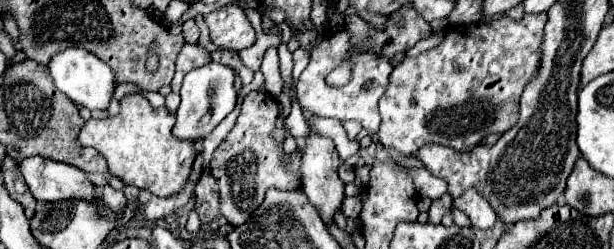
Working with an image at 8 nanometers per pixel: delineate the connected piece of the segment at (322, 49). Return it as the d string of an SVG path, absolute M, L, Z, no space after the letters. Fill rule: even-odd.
M337 26L337 28L325 28L321 34L321 42L311 50L311 60L307 64L307 68L303 70L299 82L297 82L297 98L299 104L313 112L315 116L323 116L323 118L337 118L337 120L357 120L363 124L363 128L377 132L379 130L379 110L377 110L377 102L383 96L387 82L389 82L389 74L393 72L393 66L387 58L377 56L371 50L355 50L351 46L351 32L345 26ZM341 62L353 62L353 76L351 80L343 86L343 88L333 88L327 86L325 78L327 74L337 68Z

